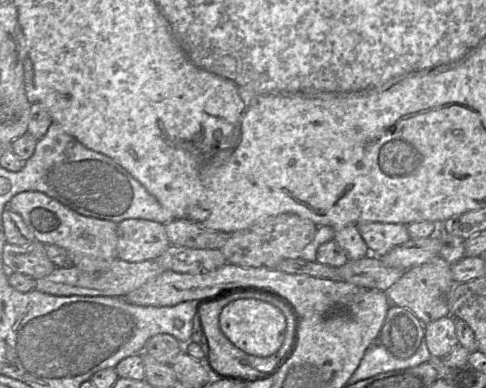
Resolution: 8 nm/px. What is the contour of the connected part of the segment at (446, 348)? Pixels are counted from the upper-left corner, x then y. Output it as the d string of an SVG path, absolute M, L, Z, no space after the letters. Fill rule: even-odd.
M450 315L425 325L424 340L432 357L442 359L449 354L459 344L455 330L454 318Z

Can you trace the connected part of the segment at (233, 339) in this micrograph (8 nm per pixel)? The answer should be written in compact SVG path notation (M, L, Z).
M239 299L226 305L219 317L219 326L226 338L238 349L256 357L269 357L282 346L285 347L288 334L288 323L283 312L265 300Z

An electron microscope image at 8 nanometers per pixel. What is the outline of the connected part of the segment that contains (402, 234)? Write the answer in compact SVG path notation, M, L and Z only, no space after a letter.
M364 222L357 224L357 228L370 254L377 257L410 239L404 224Z

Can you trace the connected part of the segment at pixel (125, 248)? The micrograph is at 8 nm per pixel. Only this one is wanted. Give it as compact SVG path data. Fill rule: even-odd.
M126 219L117 227L117 259L155 260L171 246L165 225L144 219Z

